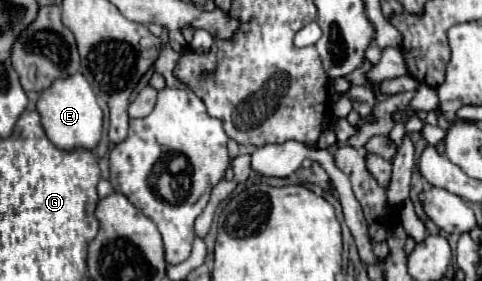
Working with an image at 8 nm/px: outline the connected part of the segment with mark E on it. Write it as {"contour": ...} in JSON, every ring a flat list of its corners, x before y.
{"contour":[[74,74,66,80,56,80,40,94,36,110,42,118,42,128,48,140,60,150,92,150,102,136,102,110,96,102,96,94,82,74]]}

